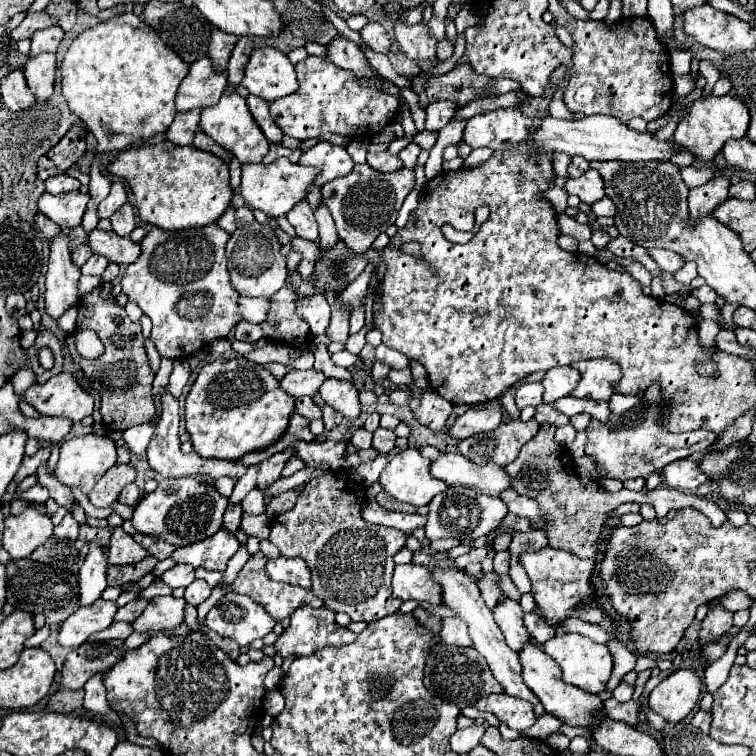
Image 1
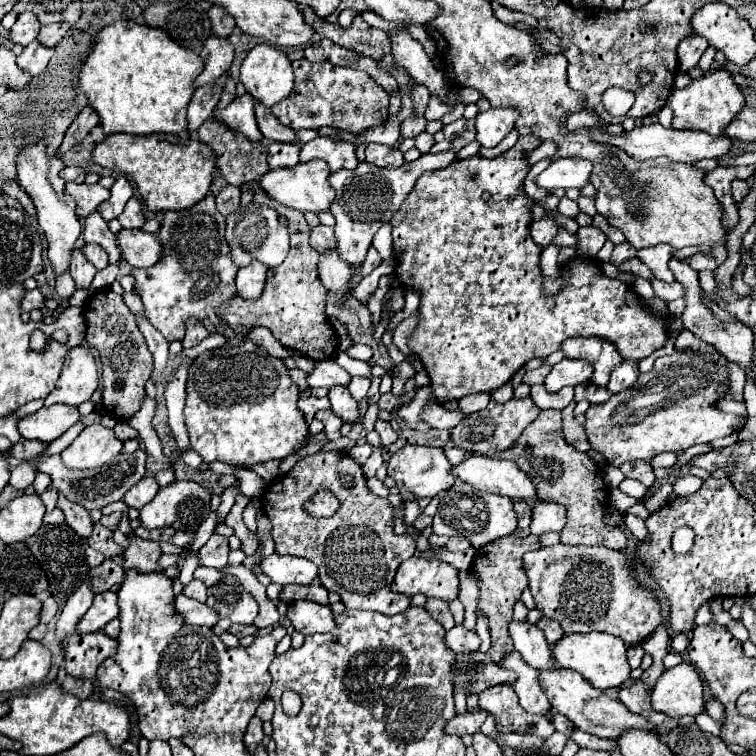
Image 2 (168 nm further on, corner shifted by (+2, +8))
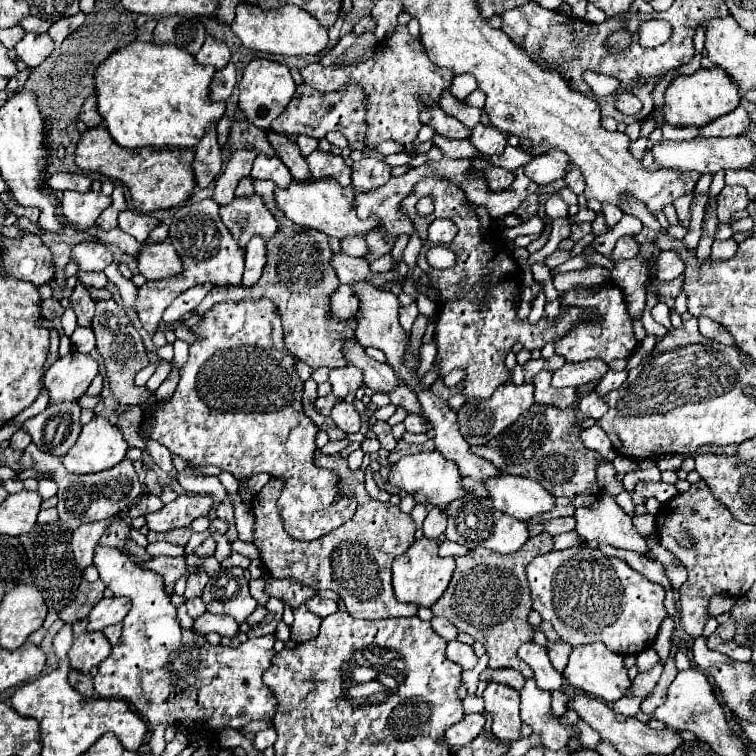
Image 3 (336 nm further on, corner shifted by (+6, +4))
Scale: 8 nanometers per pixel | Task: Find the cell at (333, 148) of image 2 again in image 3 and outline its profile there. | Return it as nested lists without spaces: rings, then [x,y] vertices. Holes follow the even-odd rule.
[[[316,149],[306,157],[306,161],[308,161],[308,167],[310,167],[310,175],[314,179],[330,175],[330,177],[338,179],[338,183],[344,185],[344,187],[348,187],[352,183],[352,179],[350,179],[352,171],[340,155],[332,155],[332,153],[324,153],[324,151]]]

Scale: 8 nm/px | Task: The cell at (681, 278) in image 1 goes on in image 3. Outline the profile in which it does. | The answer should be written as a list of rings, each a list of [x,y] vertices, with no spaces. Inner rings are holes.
[[[728,239],[728,241],[714,241],[712,243],[712,255],[710,255],[710,259],[714,261],[728,261],[728,259],[732,259],[734,255],[736,255],[736,247],[738,247],[738,243],[734,241],[734,239]]]

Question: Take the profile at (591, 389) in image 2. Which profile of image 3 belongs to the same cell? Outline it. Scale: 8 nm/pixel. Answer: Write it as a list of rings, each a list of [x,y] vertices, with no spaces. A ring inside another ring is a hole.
[[[608,371],[608,373],[600,379],[600,383],[598,383],[598,387],[596,387],[598,397],[606,397],[610,391],[618,389],[618,387],[626,381],[626,377],[628,377],[628,371]]]

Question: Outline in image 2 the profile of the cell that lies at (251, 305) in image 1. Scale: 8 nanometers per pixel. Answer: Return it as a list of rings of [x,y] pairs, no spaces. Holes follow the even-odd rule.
[[[250,263],[248,267],[238,269],[236,275],[238,295],[250,301],[258,299],[264,291],[264,281],[266,281],[266,267],[262,263]]]

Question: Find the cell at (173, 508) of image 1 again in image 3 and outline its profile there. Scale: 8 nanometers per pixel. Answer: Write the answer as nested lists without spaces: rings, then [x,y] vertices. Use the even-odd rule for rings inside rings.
[[[182,493],[172,503],[164,505],[160,511],[148,513],[146,525],[150,531],[170,531],[170,529],[186,527],[196,517],[208,515],[210,509],[212,509],[212,497],[210,495]]]

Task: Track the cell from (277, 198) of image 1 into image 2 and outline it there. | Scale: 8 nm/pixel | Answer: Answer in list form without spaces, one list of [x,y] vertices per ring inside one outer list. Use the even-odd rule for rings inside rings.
[[[316,159],[316,161],[308,161],[308,163],[298,163],[292,169],[272,169],[266,175],[262,175],[260,185],[264,191],[268,191],[268,195],[274,201],[278,201],[290,209],[322,213],[322,211],[330,209],[334,195],[336,195],[328,183],[328,175],[330,175],[328,165],[324,161]]]

